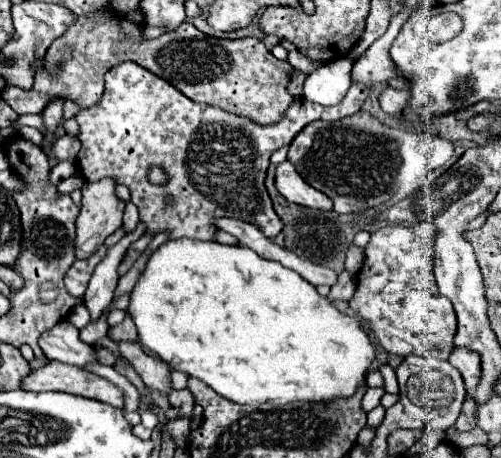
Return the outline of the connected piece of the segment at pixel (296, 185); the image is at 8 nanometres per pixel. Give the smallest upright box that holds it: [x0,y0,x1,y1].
[274,161,332,211]

